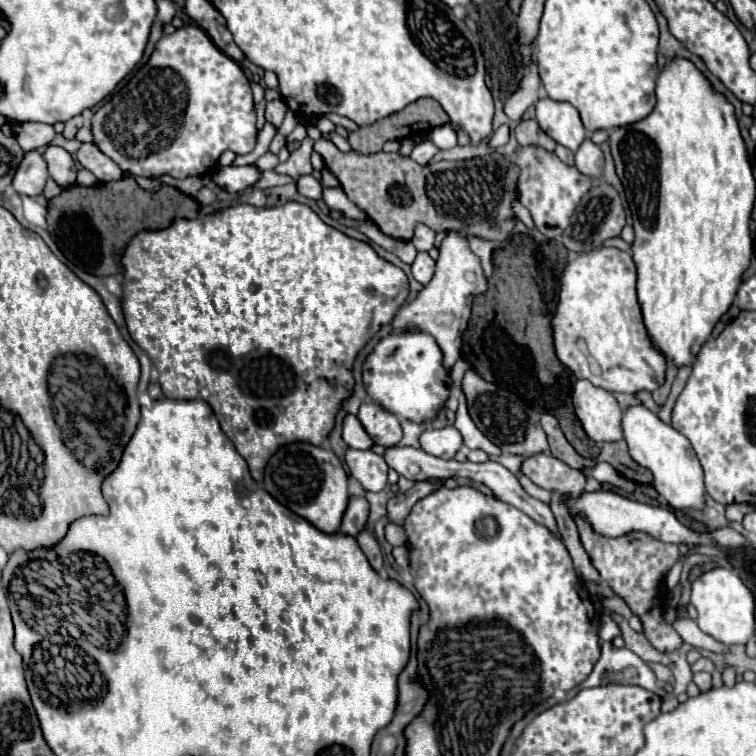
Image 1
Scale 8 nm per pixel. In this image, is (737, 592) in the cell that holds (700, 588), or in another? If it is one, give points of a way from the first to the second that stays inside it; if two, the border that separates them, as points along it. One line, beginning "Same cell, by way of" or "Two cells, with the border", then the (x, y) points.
Same cell, by way of (718, 588)

